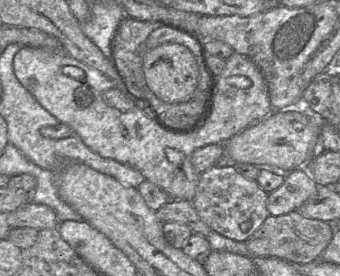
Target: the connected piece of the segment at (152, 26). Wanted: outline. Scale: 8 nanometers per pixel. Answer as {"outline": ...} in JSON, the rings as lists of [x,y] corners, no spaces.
{"outline":[[[126,16],[120,22],[111,40],[111,59],[125,85],[125,93],[132,98],[142,100],[141,102],[147,105],[151,104],[153,108],[157,108],[159,102],[170,104],[163,102],[150,91],[145,83],[142,70],[144,55],[148,50],[152,49],[147,48],[146,41],[153,31],[163,26],[166,25],[162,22],[141,21]]]}

